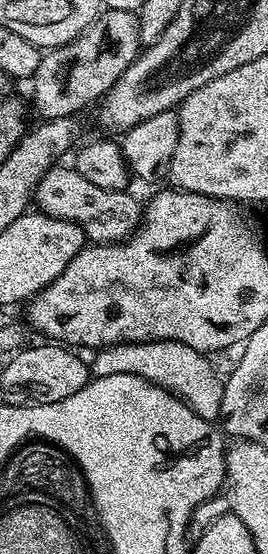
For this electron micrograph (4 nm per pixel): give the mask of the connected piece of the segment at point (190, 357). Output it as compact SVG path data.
M158 341L119 343L97 350L93 355L96 355L90 359L90 371L93 376L130 373L134 377L142 377L178 396L187 407L194 409L194 413L198 413L198 417L209 421L219 420L225 380L216 376L216 371L208 360L211 358L205 352L190 349L190 345L182 345L178 341Z

